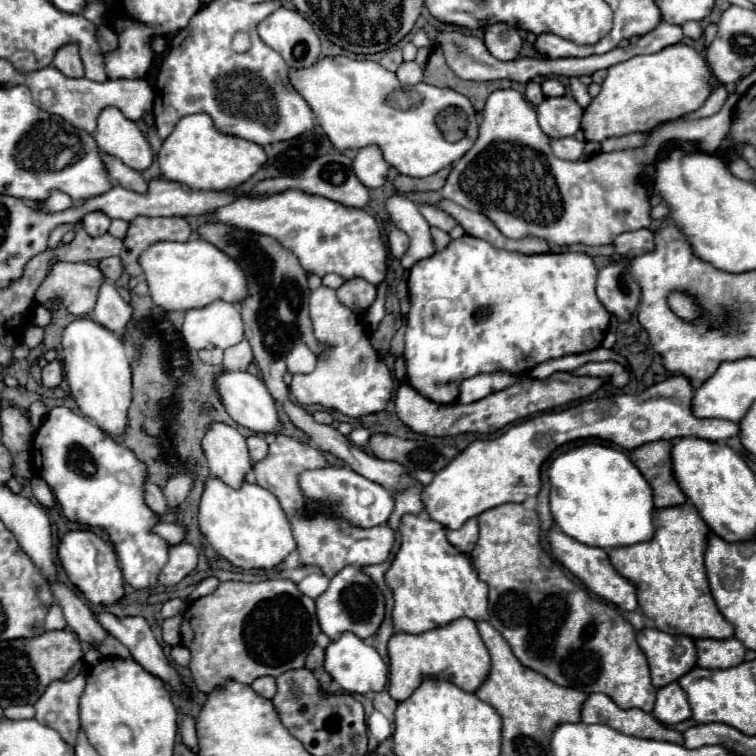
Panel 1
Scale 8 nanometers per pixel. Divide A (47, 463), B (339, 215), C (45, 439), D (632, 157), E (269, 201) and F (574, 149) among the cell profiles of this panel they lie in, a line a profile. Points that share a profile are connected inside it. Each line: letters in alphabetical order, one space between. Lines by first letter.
A C
B E
D
F

